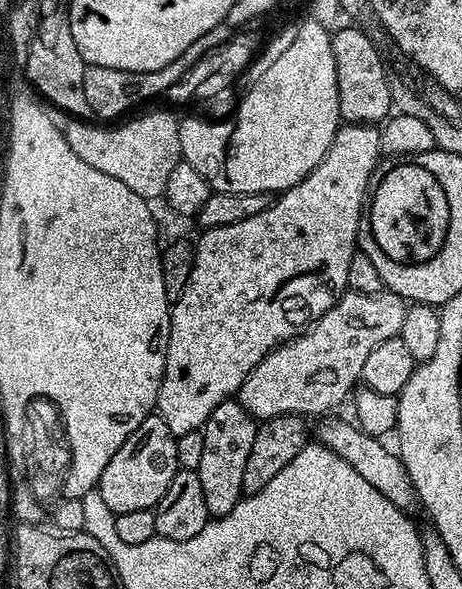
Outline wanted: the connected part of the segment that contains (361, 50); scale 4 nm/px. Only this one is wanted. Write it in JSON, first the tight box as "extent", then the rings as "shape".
{"extent":[331,26,392,124],"shape":[[[355,26],[335,30],[331,36],[337,64],[339,116],[347,124],[379,124],[392,113],[391,78],[383,67],[383,58],[371,38]]]}

